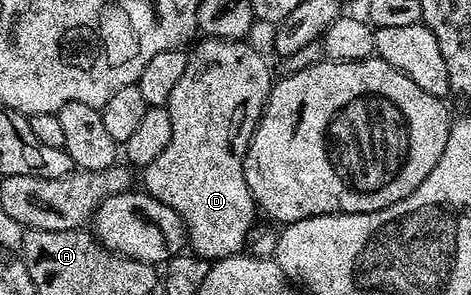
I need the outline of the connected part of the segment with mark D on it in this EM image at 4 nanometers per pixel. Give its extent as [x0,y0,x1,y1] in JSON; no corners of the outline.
[144,39,270,259]

